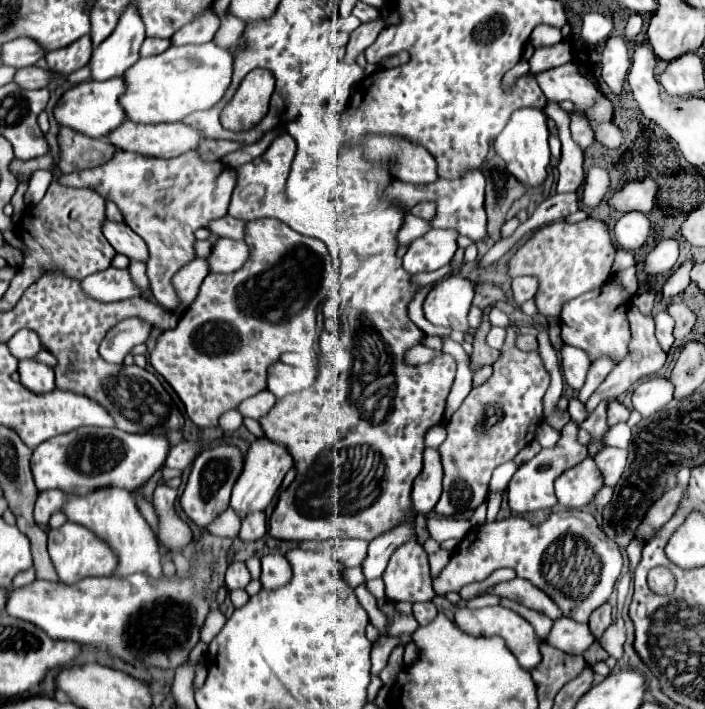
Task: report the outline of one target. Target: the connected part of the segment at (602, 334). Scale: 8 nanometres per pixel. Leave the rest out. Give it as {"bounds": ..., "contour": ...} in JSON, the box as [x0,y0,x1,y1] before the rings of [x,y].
{"bounds":[560,278,630,360],"contour":[[[610,278],[598,290],[590,290],[578,298],[572,298],[564,304],[560,312],[560,328],[564,344],[582,348],[590,360],[596,360],[602,354],[622,360],[628,352],[630,328],[626,322],[626,310],[630,306],[630,296],[620,288],[620,284]]]}

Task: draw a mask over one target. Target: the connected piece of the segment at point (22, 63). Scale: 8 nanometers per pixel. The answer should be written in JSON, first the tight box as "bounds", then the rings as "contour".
{"bounds":[2,38,46,68],"contour":[[[16,38],[12,42],[2,44],[2,62],[12,68],[34,66],[44,56],[46,52],[34,40],[28,38]]]}

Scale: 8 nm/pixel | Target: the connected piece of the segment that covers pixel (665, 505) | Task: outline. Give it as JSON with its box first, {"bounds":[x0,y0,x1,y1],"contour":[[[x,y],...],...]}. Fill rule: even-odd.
{"bounds":[636,486,684,540],"contour":[[[680,486],[664,492],[664,496],[648,508],[644,520],[640,522],[640,526],[636,530],[636,538],[638,540],[648,540],[664,522],[668,522],[682,496],[684,496],[684,488],[680,488]]]}

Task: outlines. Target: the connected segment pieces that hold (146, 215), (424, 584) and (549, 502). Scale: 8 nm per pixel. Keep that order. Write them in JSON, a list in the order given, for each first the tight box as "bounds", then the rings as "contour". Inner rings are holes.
[{"bounds":[58,150,236,310],"contour":[[[118,150],[110,162],[98,168],[62,174],[58,182],[72,188],[90,188],[118,206],[124,222],[148,246],[150,256],[146,266],[154,298],[166,310],[176,310],[180,300],[172,286],[172,276],[196,258],[194,230],[206,228],[212,220],[228,212],[236,186],[236,170],[226,168],[222,162],[204,162],[194,150],[170,160]]]},{"bounds":[382,540,436,604],"contour":[[[416,540],[402,544],[392,554],[382,580],[386,584],[386,598],[392,602],[416,604],[436,596],[432,590],[428,556]]]},{"bounds":[508,436,588,510],"contour":[[[560,436],[558,444],[554,448],[542,448],[538,456],[534,456],[530,462],[522,464],[516,474],[512,476],[508,484],[508,498],[512,510],[536,510],[536,508],[552,508],[556,504],[554,496],[554,480],[560,476],[560,472],[576,466],[588,456],[586,446],[566,446],[566,436]],[[546,458],[546,460],[544,460]]]}]

